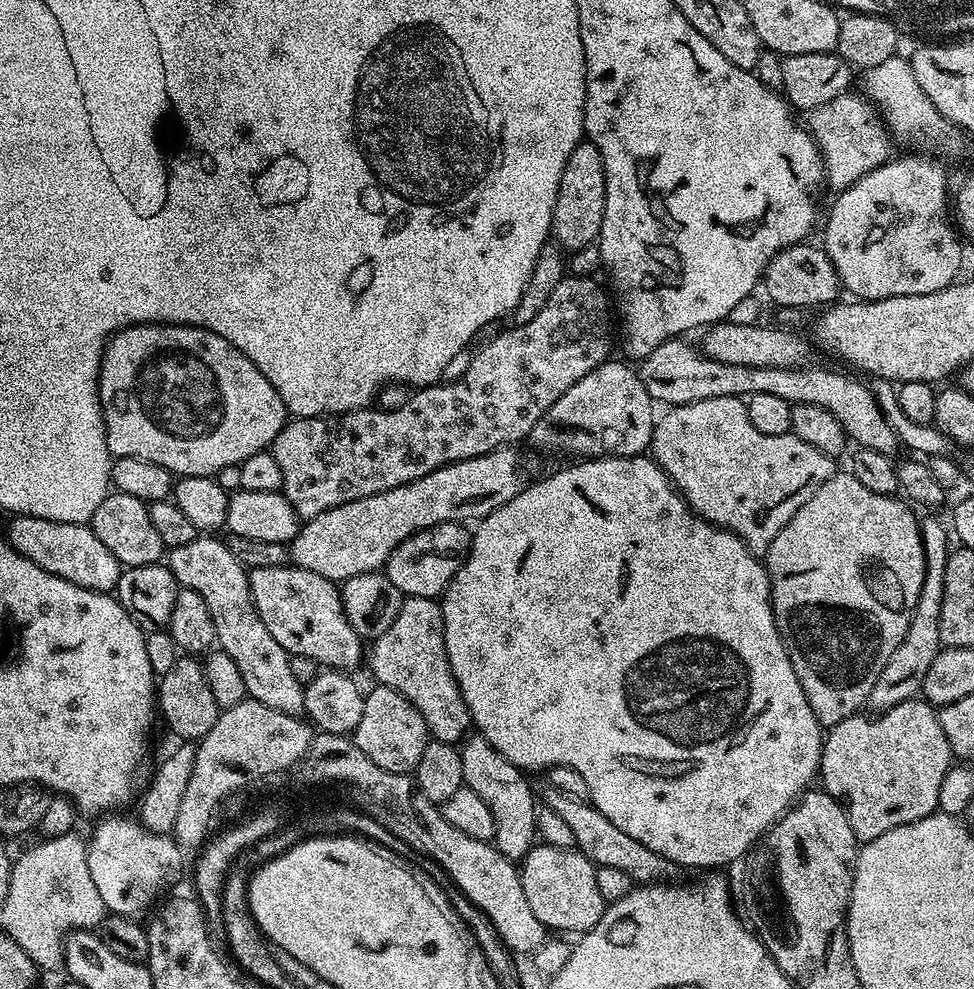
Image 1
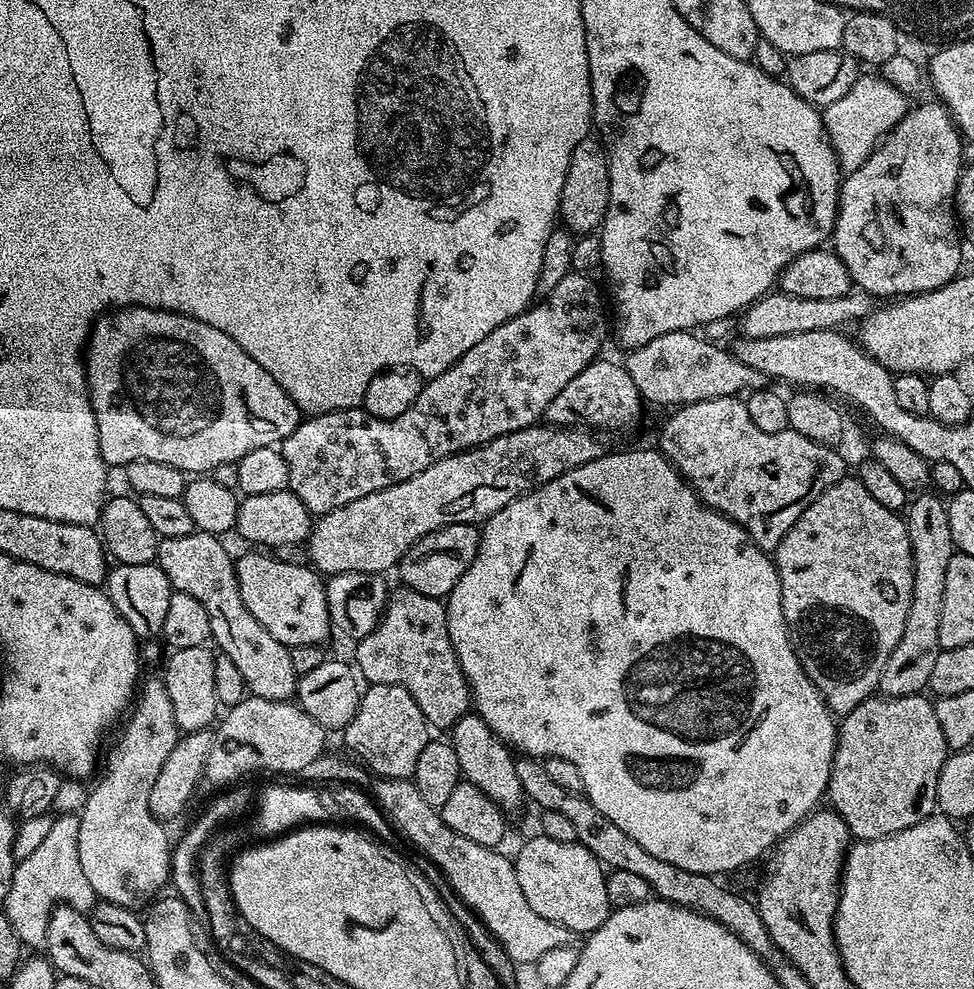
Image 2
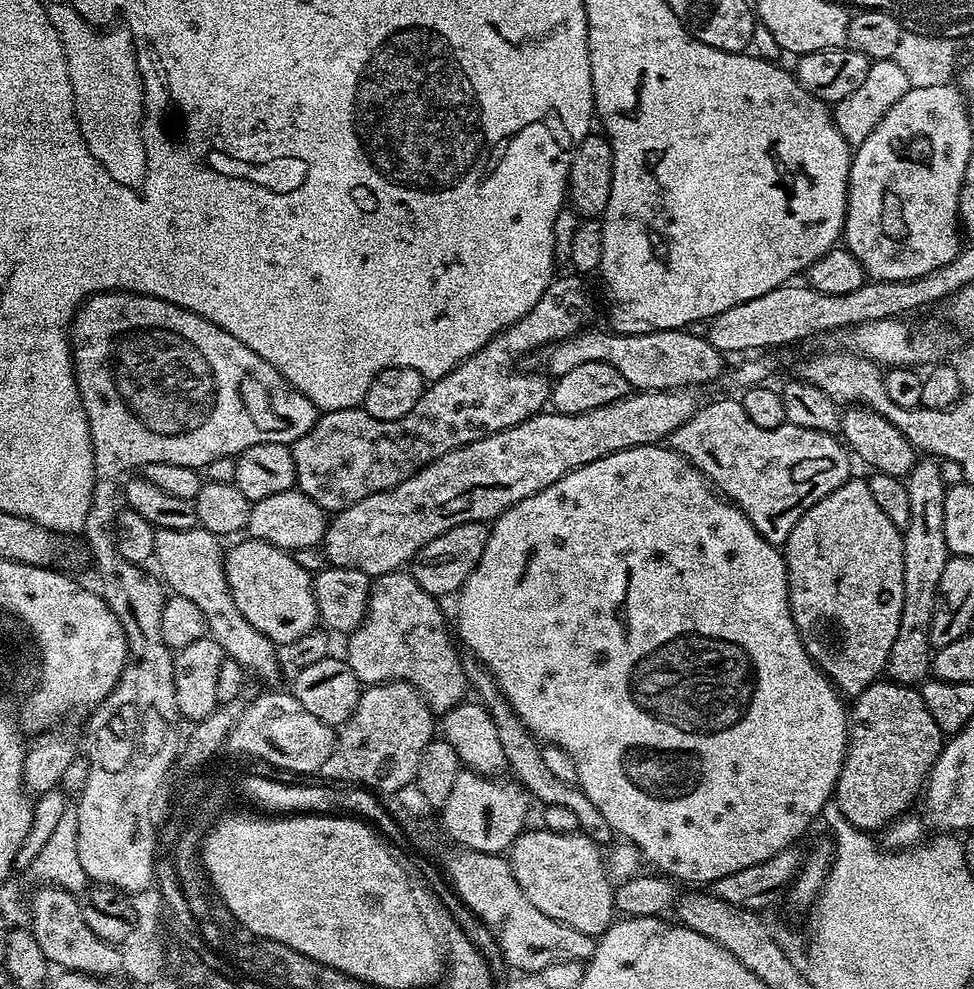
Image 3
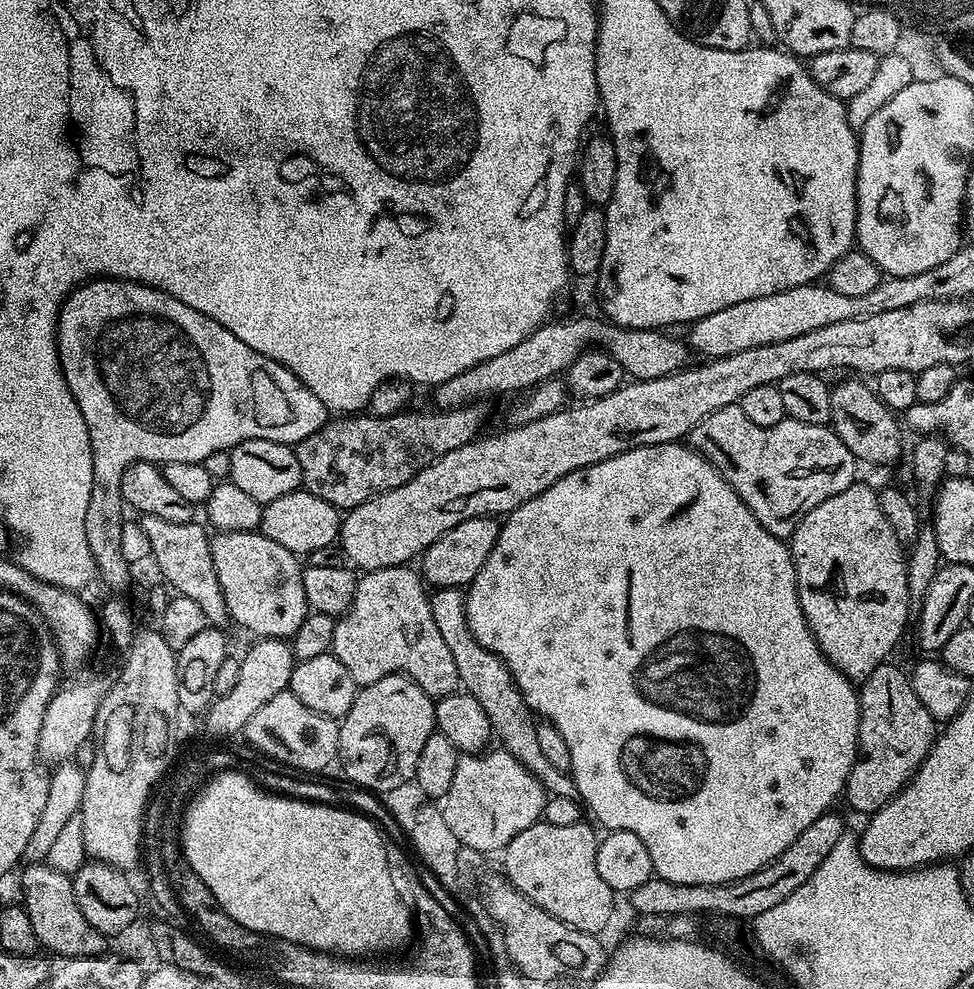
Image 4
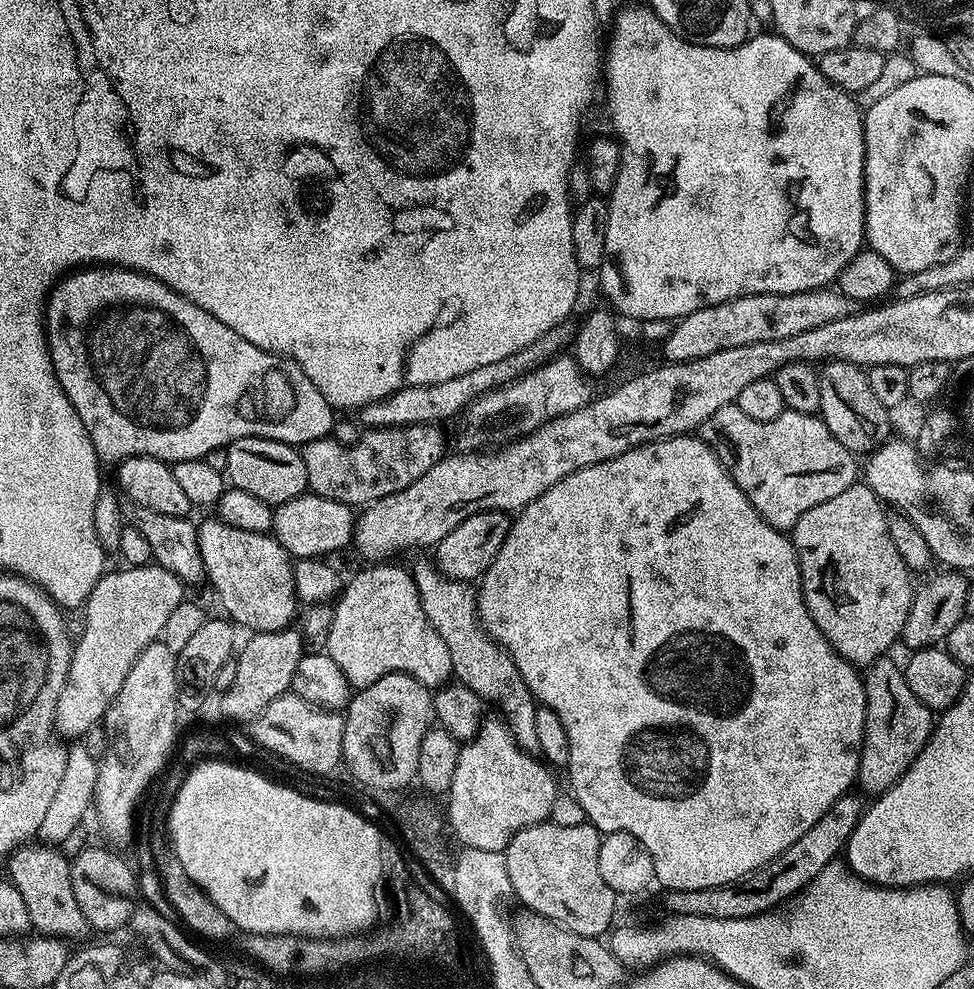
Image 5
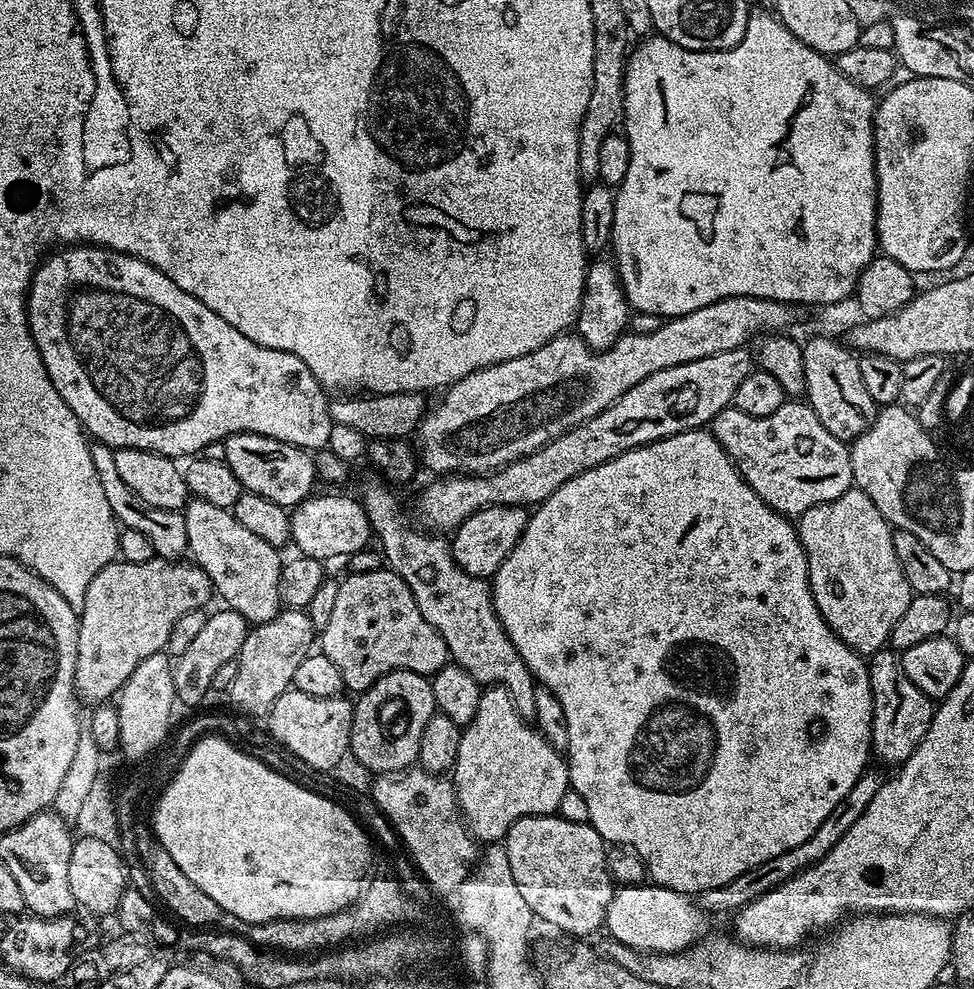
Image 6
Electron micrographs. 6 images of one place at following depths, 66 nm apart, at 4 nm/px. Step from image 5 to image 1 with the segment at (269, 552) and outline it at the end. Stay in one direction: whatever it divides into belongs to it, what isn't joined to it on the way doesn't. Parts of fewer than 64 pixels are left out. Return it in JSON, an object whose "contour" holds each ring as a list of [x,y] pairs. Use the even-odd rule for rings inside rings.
{"contour":[[[295,566],[253,568],[248,572],[250,594],[266,630],[289,656],[314,658],[328,670],[352,670],[366,652],[365,641],[350,626],[340,601],[340,588],[333,581]]]}

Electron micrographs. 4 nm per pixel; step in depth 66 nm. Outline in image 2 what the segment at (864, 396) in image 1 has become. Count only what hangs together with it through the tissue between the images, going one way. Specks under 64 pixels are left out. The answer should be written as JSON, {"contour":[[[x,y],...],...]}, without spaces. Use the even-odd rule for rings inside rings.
{"contour":[[[692,330],[662,334],[662,338],[654,338],[654,342],[646,342],[646,346],[631,349],[625,355],[628,357],[623,357],[624,369],[630,374],[634,386],[638,386],[641,401],[683,406],[723,396],[740,396],[741,393],[747,394],[757,388],[765,387],[766,378],[758,370],[750,370],[750,366],[738,362],[727,347],[719,348],[718,345],[711,344],[710,341],[696,335],[700,334]]]}

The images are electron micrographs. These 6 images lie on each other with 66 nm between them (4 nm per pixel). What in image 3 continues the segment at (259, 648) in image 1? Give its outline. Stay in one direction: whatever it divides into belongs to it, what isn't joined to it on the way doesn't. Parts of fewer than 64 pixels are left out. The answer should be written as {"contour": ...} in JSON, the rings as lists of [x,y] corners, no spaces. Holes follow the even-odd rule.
{"contour":[[[199,526],[190,530],[156,529],[152,555],[154,564],[160,567],[159,579],[175,595],[190,598],[190,602],[197,604],[198,610],[202,610],[202,614],[206,614],[208,635],[218,642],[218,646],[222,646],[227,659],[238,662],[238,666],[242,666],[249,677],[257,676],[260,680],[276,680],[280,676],[281,653],[279,656],[276,653],[279,652],[277,645],[273,644],[270,638],[262,635],[257,628],[250,626],[250,622],[246,622],[246,618],[242,618],[242,610],[238,610],[238,606],[234,606],[234,594],[230,594],[230,586],[226,582],[226,574],[224,573],[225,549],[220,548],[220,544],[222,544],[221,537],[215,536],[213,532],[208,532],[205,528]]]}

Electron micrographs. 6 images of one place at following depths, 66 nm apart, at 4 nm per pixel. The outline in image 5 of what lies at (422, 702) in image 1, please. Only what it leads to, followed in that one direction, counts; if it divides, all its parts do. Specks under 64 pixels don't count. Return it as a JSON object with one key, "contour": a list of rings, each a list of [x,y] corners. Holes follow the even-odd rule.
{"contour":[[[396,562],[361,567],[349,579],[353,580],[343,585],[334,604],[334,626],[330,626],[326,655],[338,662],[356,690],[391,672],[405,672],[429,690],[442,688],[453,679],[450,650],[422,610],[411,571],[392,563]]]}

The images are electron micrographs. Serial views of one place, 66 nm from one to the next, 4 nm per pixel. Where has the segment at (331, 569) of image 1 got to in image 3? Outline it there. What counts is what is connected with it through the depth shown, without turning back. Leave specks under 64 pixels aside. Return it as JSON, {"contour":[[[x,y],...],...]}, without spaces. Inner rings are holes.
{"contour":[[[675,388],[669,392],[633,391],[621,400],[582,414],[545,410],[528,417],[518,426],[482,438],[478,442],[470,442],[458,450],[450,450],[442,454],[442,458],[430,462],[425,468],[406,478],[406,482],[402,482],[397,488],[370,494],[370,498],[362,498],[362,502],[354,502],[354,506],[335,513],[322,541],[329,565],[333,568],[362,570],[370,578],[401,571],[416,557],[418,550],[422,550],[422,546],[446,534],[446,530],[454,526],[469,524],[475,520],[491,522],[510,506],[522,502],[522,498],[538,494],[538,490],[546,490],[546,486],[558,482],[558,478],[562,478],[567,472],[578,470],[598,458],[621,452],[623,448],[667,441],[672,432],[678,430],[678,426],[685,424],[696,413],[696,395],[695,391],[687,388]]]}

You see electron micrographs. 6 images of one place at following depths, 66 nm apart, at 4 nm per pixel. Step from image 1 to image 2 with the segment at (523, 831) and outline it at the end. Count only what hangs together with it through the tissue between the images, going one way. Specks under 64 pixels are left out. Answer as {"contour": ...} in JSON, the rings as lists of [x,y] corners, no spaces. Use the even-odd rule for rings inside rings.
{"contour":[[[479,714],[462,717],[450,730],[450,743],[454,754],[458,754],[461,777],[467,783],[478,786],[478,790],[482,790],[482,794],[493,800],[505,814],[519,810],[520,803],[525,803],[526,797],[522,782],[518,782],[517,757],[513,749],[500,740],[494,730],[490,730]]]}

